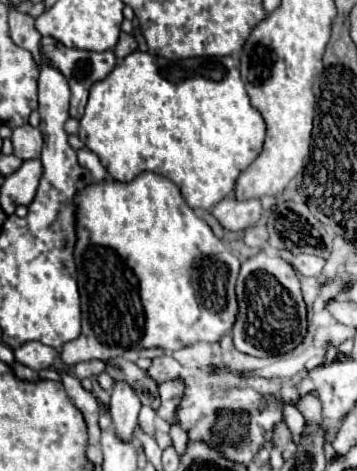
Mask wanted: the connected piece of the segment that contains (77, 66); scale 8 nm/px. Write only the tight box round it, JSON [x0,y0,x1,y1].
[41,35,117,119]

